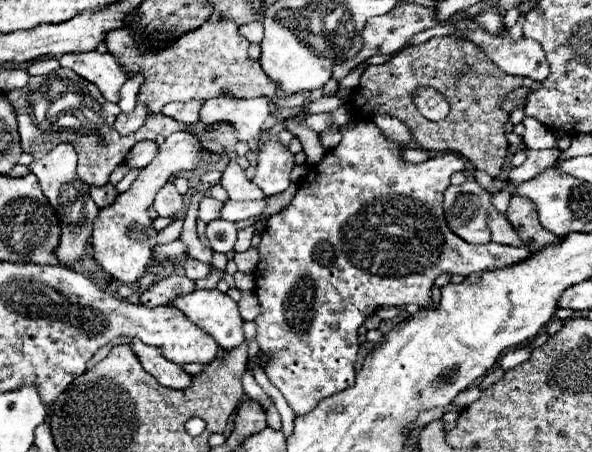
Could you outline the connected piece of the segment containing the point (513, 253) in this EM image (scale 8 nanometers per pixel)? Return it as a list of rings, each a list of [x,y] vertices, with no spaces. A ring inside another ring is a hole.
[[[359,122],[359,124],[345,124],[339,128],[343,140],[339,142],[337,148],[329,150],[323,160],[319,164],[315,164],[317,168],[311,168],[309,174],[305,176],[305,180],[301,182],[301,186],[297,188],[291,204],[287,208],[283,208],[281,212],[273,214],[269,220],[267,220],[267,226],[261,234],[261,242],[257,246],[257,252],[259,252],[259,266],[257,266],[257,274],[255,274],[255,294],[259,298],[259,304],[261,304],[261,314],[255,318],[257,322],[257,344],[261,348],[261,354],[265,360],[265,374],[267,378],[281,390],[281,394],[285,396],[285,400],[289,402],[289,406],[293,408],[295,414],[307,414],[311,412],[319,400],[327,398],[327,396],[333,396],[349,386],[355,384],[355,362],[357,362],[357,352],[359,352],[359,326],[365,322],[367,316],[371,316],[379,306],[405,306],[405,304],[417,304],[417,306],[423,306],[423,308],[433,308],[433,300],[431,300],[431,286],[435,282],[435,278],[443,272],[447,274],[461,274],[461,276],[469,276],[473,272],[485,272],[485,270],[493,270],[493,268],[505,268],[505,266],[513,266],[515,262],[523,262],[527,256],[531,256],[531,252],[525,248],[525,246],[503,246],[503,244],[495,244],[495,242],[489,242],[489,244],[481,244],[481,246],[475,246],[475,244],[469,244],[461,238],[457,238],[449,226],[445,224],[445,218],[443,218],[443,192],[445,188],[449,186],[449,178],[453,172],[457,170],[463,170],[465,168],[465,162],[455,156],[455,154],[441,154],[441,156],[435,156],[433,160],[427,160],[427,162],[421,162],[421,164],[409,164],[409,162],[403,162],[403,144],[401,142],[393,142],[389,138],[383,136],[383,132],[379,130],[379,126],[371,124],[371,122]],[[303,280],[305,284],[311,284],[313,290],[303,290]]]

